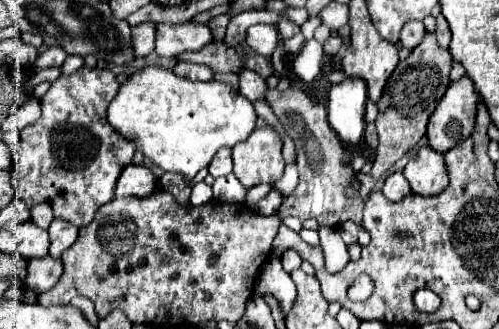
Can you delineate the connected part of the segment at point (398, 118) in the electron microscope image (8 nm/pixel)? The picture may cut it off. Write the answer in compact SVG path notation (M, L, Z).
M427 33L423 41L411 51L411 55L397 65L393 71L393 77L389 77L383 97L379 101L379 115L375 119L375 127L379 133L379 147L377 157L373 163L373 169L369 175L357 173L357 179L361 181L359 197L369 197L371 189L375 187L377 179L393 165L397 163L409 149L413 149L419 139L425 135L427 119L437 107L437 101L441 101L447 85L449 85L449 67L453 59L447 49L441 49L437 45L435 33Z

